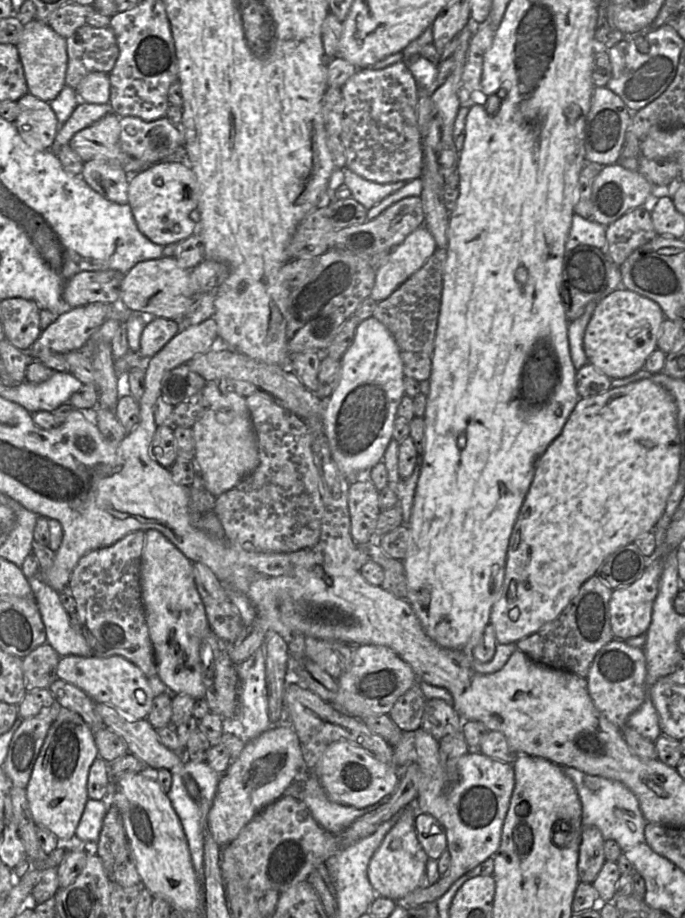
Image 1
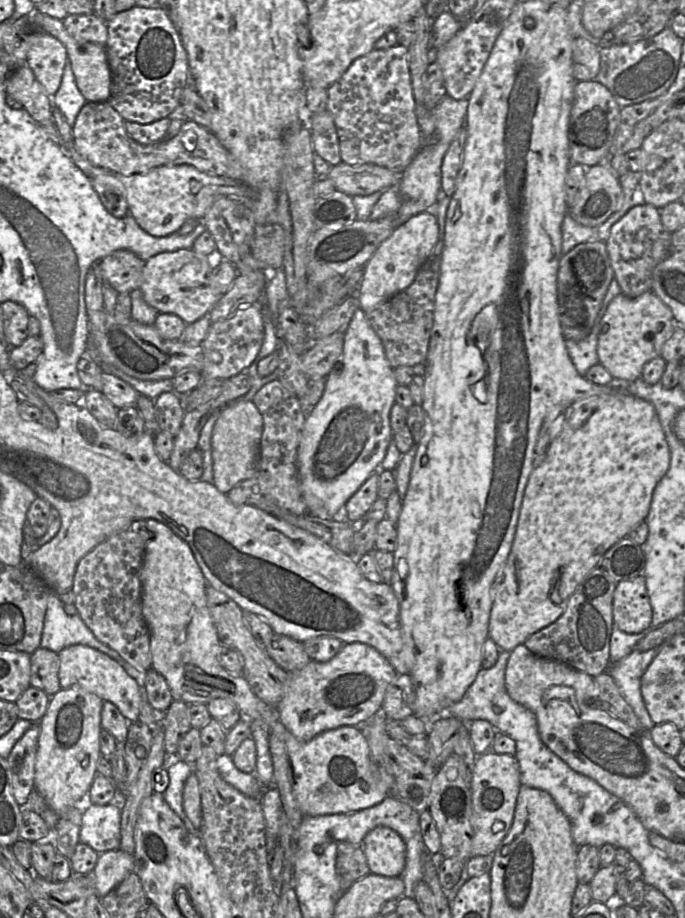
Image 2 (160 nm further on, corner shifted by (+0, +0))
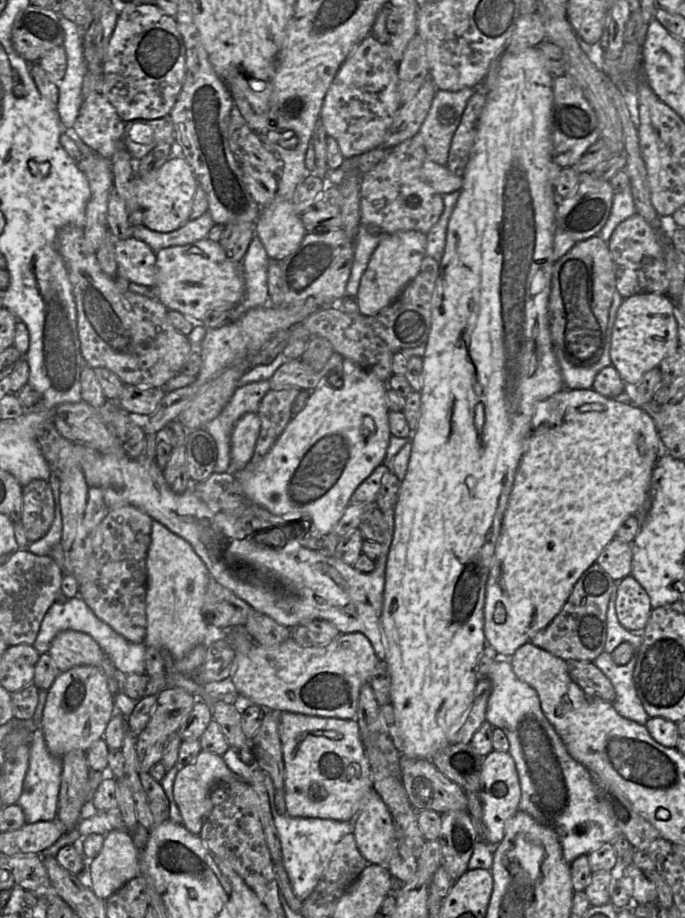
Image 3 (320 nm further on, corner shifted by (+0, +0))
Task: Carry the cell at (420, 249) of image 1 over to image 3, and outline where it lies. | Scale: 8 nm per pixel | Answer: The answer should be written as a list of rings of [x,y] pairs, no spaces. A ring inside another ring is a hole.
[[[399,231],[387,234],[373,252],[362,275],[358,293],[355,296],[359,312],[372,316],[394,302],[406,285],[420,270],[427,246],[427,234],[419,231]]]

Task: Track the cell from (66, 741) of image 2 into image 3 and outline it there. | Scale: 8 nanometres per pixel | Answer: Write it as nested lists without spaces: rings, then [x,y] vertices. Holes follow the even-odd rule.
[[[77,666],[60,672],[48,690],[39,726],[50,754],[62,759],[73,750],[87,751],[95,741],[103,738],[114,705],[115,697],[109,691],[107,678],[100,667]]]

